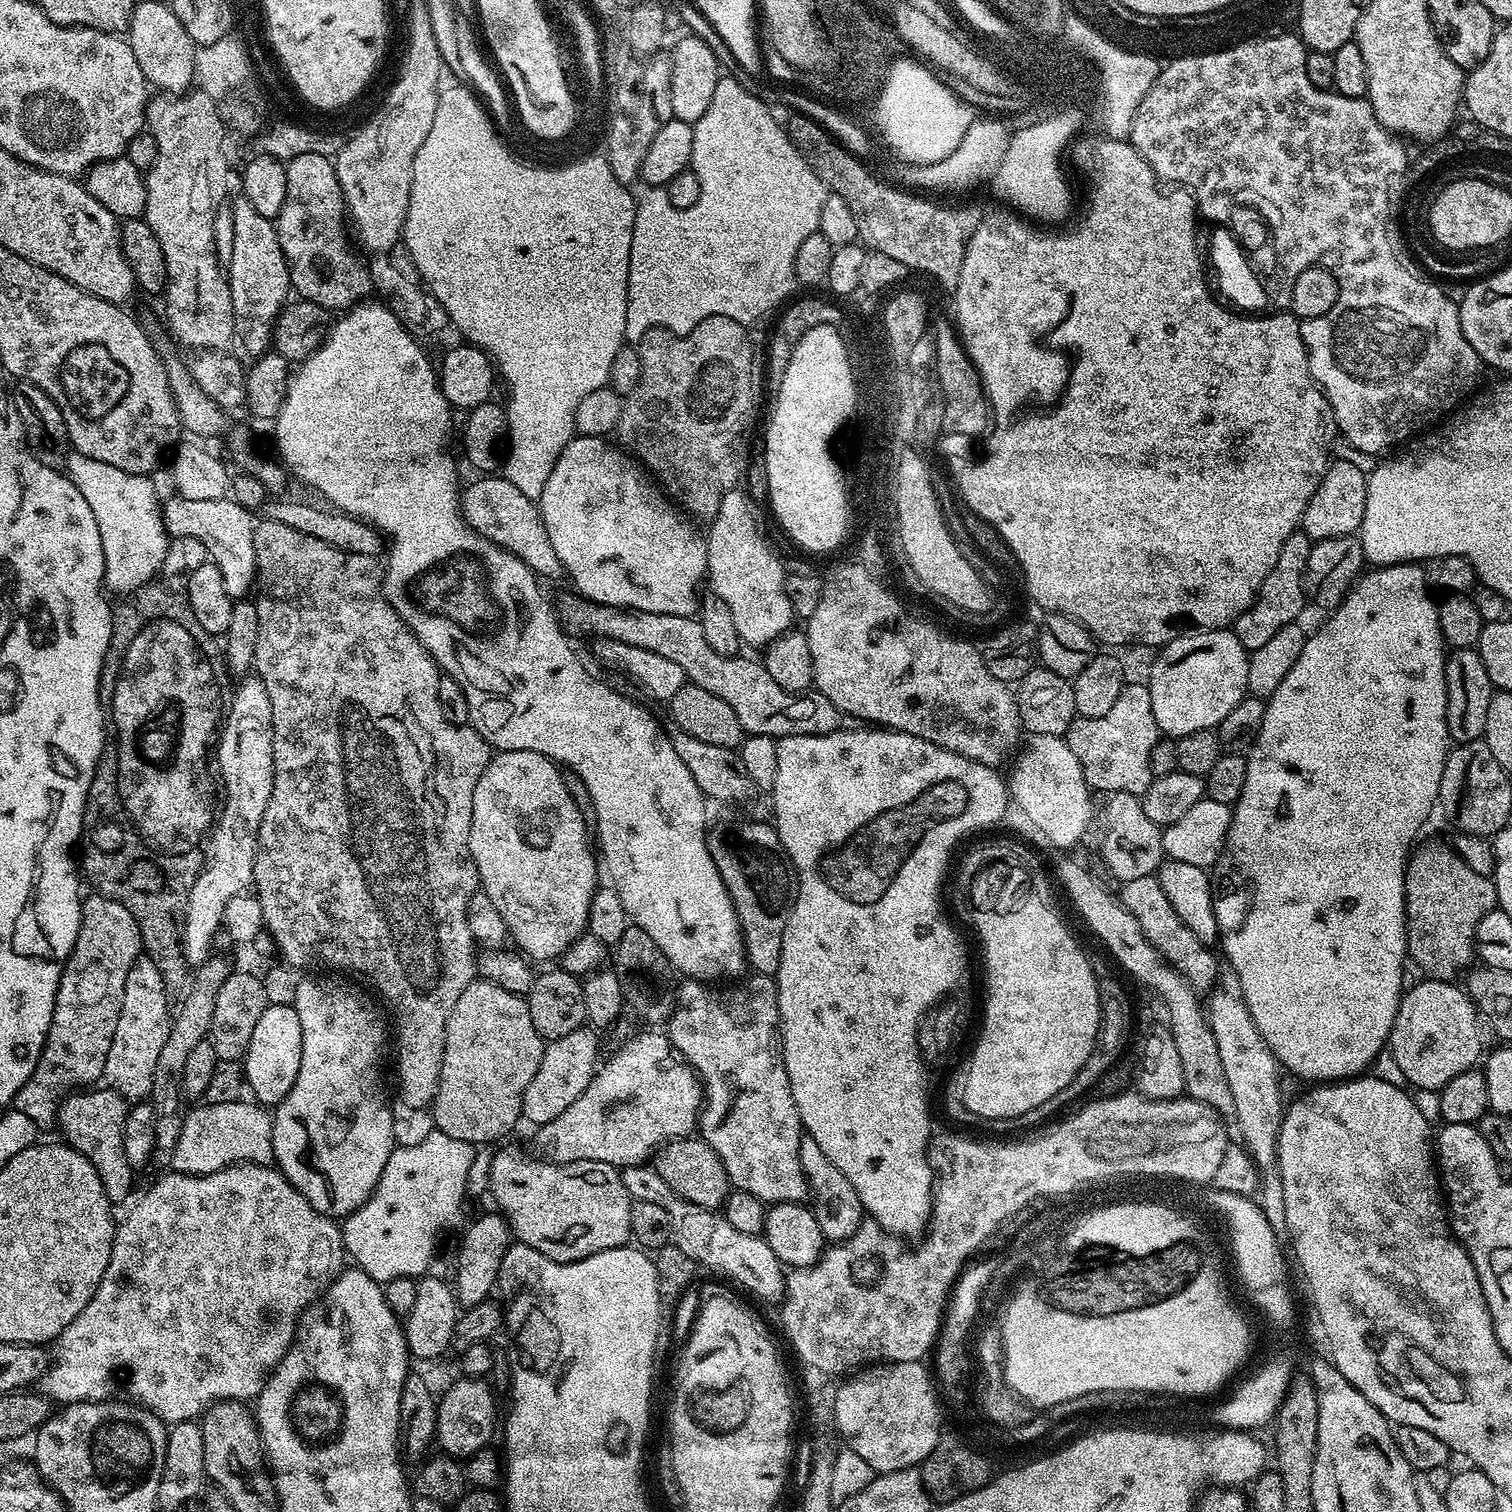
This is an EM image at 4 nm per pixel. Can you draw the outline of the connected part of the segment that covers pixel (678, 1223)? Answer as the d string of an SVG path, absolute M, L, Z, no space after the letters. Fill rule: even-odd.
M655 1167L625 1168L620 1172L620 1177L633 1201L658 1202L667 1208L672 1219L675 1247L695 1260L701 1269L713 1268L714 1271L725 1272L728 1276L748 1276L749 1290L764 1300L779 1301L785 1295L785 1265L780 1263L774 1250L770 1250L768 1241L761 1235L751 1236L742 1234L742 1230L734 1230L734 1226L730 1226L730 1222L719 1211L685 1204L669 1190L666 1182L662 1182Z

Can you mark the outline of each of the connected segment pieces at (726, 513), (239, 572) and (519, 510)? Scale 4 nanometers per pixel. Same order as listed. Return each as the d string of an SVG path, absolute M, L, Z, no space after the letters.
M741 490L728 492L722 498L722 506L718 506L718 514L710 521L709 532L706 532L706 547L708 550L707 579L712 579L711 591L726 604L730 610L730 618L734 620L734 630L738 630L741 641L745 645L753 644L760 648L763 644L771 645L780 639L782 633L793 627L794 613L790 606L790 598L786 594L784 578L786 568L780 565L780 560L768 549L756 520L752 517L752 504L748 496Z
M172 494L172 497L169 500L165 499L162 504L162 511L164 514L164 526L168 529L168 535L172 538L179 538L182 536L193 536L198 538L206 546L209 557L220 567L222 570L222 578L226 582L226 594L230 594L230 598L233 602L237 600L243 600L249 595L248 591L251 590L252 584L254 588L254 581L257 579L258 573L256 570L256 551L254 550L254 534L256 533L256 524L254 523L254 516L249 509L238 506L236 501L231 498L225 498L222 500L192 500L188 496L181 496L179 494Z
M482 476L472 483L460 498L460 514L477 535L506 548L531 566L541 577L558 578L565 575L564 564L554 552L549 532L545 528L535 501L527 498L503 476Z

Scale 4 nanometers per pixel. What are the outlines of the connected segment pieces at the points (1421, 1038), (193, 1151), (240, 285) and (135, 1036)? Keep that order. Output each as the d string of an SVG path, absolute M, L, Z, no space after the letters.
M1424 978L1421 981L1421 984L1416 984L1413 988L1411 985L1401 995L1392 1033L1388 1035L1387 1047L1391 1051L1394 1062L1398 1062L1398 1067L1402 1069L1402 1074L1406 1074L1408 1084L1413 1089L1435 1088L1439 1090L1447 1086L1450 1078L1458 1078L1458 1074L1477 1067L1481 1059L1480 1028L1476 1025L1478 1013L1471 997L1459 983L1431 978Z
M224 1100L221 1104L201 1103L193 1112L191 1109L185 1115L182 1134L178 1134L178 1146L172 1151L171 1171L205 1176L237 1162L268 1164L273 1159L272 1116L264 1113L267 1111L259 1103L251 1103Z
M243 198L233 203L233 212L233 253L226 265L226 275L236 319L242 325L242 336L244 332L244 348L252 358L259 358L269 351L272 325L290 296L288 263L284 260L273 221L258 214L258 210Z
M147 954L140 955L134 962L134 966L130 966L130 974L126 974L122 1014L118 1014L118 1030L114 1030L114 1042L110 1042L110 1054L106 1054L106 1066L103 1074L103 1076L116 1078L116 1082L120 1084L120 1089L116 1091L117 1094L129 1102L136 1102L135 1100L139 1096L147 1097L151 1093L154 1082L154 1066L158 1066L158 1050L162 1050L174 1019L173 1013L171 1011L168 1013L168 1000L170 1000L170 993L162 982L162 974L158 970L158 966L154 966L154 962Z

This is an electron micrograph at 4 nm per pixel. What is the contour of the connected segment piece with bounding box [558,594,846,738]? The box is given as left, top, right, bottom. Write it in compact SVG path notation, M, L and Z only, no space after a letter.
M579 594L564 596L558 604L558 619L565 633L573 637L596 631L601 638L618 640L678 662L687 679L702 690L710 690L730 706L741 729L753 736L825 736L845 727L846 717L830 698L812 690L807 694L787 692L770 678L759 659L747 660L744 654L723 656L710 650L699 619L678 612L647 612L637 608L617 608L593 602Z

